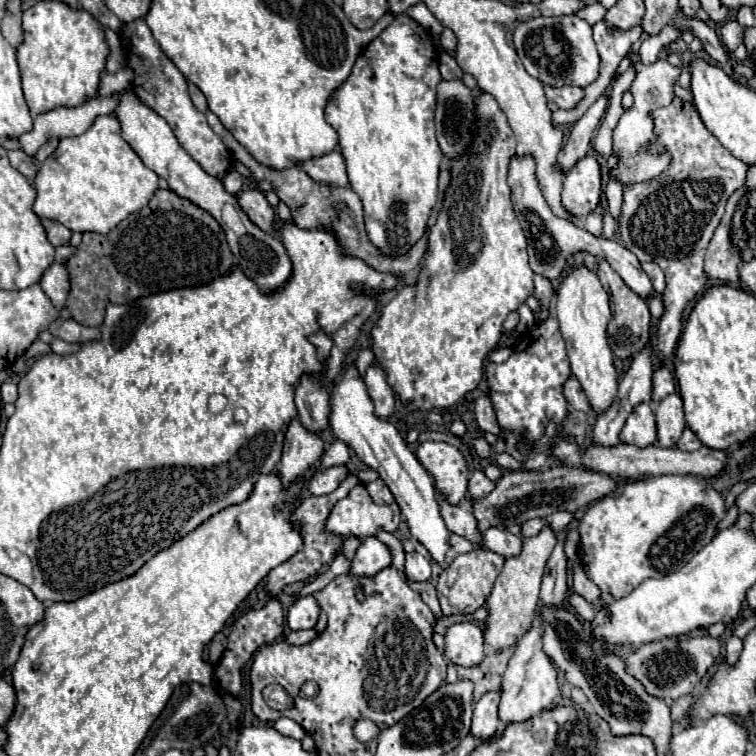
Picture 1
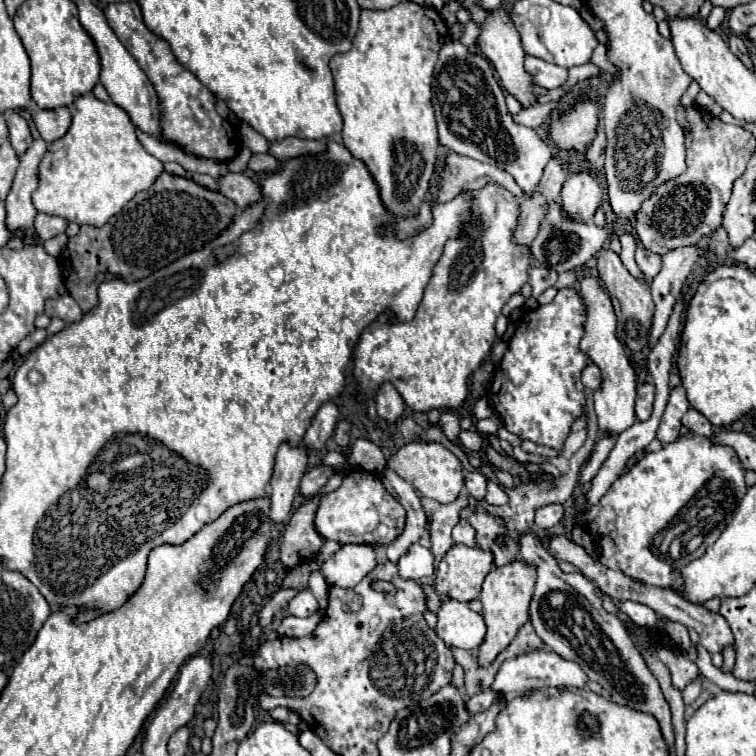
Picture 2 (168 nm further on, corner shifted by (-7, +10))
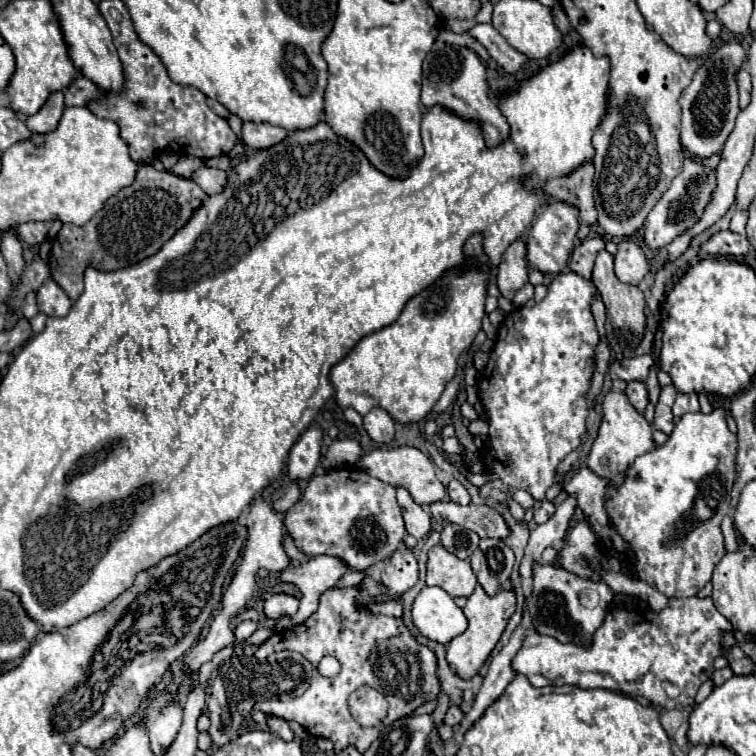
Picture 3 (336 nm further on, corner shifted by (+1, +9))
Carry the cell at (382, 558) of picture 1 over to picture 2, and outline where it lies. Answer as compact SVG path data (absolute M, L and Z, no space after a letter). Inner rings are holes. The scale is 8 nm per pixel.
M343 545L329 561L321 565L321 573L329 585L355 587L369 571L377 567L379 545Z

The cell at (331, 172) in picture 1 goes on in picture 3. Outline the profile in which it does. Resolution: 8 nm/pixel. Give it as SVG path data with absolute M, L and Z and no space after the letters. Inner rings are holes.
M243 122L243 132L241 138L243 142L251 148L251 150L261 150L261 148L269 148L277 142L281 142L287 136L285 128L267 124L267 122Z

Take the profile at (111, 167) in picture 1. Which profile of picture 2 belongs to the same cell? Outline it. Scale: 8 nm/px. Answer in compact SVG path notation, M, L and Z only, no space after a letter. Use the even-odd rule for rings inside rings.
M83 95L75 101L75 115L69 131L47 147L45 157L39 163L39 189L33 193L33 205L37 211L59 215L77 225L101 227L109 217L117 215L137 193L149 189L153 181L163 173L163 163L145 151L137 139L135 125L129 115L115 103L105 103L93 95Z

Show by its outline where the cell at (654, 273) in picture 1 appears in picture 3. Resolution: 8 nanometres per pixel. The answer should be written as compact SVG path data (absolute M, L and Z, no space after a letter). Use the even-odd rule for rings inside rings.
M619 242L615 254L615 276L627 284L639 284L651 270L645 252L635 242Z

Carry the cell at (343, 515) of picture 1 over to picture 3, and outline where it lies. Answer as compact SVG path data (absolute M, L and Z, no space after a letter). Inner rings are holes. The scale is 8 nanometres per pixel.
M355 466L313 476L295 506L287 510L283 524L303 554L337 556L347 568L359 572L387 560L405 536L395 488Z

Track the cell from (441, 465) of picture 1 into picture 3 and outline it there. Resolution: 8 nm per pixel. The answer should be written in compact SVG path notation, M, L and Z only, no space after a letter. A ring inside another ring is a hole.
M401 446L401 448L377 448L369 454L363 454L357 460L357 466L361 470L365 470L367 474L373 474L373 478L379 478L381 482L387 482L391 486L401 486L405 488L411 498L419 504L419 506L427 506L433 502L439 502L445 498L445 486L439 482L439 478L435 476L435 464L417 448L411 446Z

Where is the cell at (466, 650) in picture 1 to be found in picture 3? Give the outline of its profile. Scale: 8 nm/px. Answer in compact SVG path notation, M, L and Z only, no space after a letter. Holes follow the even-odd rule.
M425 586L415 596L411 618L421 636L441 644L447 644L451 638L467 630L463 610L439 586Z

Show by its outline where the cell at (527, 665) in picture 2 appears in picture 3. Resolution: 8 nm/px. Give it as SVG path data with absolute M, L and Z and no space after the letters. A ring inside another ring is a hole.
M669 598L667 606L661 612L655 612L649 604L635 606L613 606L601 628L593 634L591 644L577 646L575 642L561 644L557 638L549 638L545 634L529 634L513 660L513 670L525 674L529 682L537 688L543 686L563 686L575 684L581 688L607 688L615 692L623 692L629 696L643 696L651 704L673 710L685 708L693 704L693 698L703 682L707 682L713 674L713 662L721 656L721 634L725 630L735 630L731 622L715 608L711 598Z

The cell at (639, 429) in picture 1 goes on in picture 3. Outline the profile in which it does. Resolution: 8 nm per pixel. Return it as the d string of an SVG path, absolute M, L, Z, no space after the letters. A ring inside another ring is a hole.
M627 382L625 394L627 394L629 402L635 406L635 410L645 412L649 400L647 400L647 388L645 388L643 382Z

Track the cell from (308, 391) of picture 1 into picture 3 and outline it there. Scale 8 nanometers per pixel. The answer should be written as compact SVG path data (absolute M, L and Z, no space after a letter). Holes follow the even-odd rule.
M311 426L301 434L297 444L289 452L287 474L291 482L309 480L313 476L321 456L319 448L321 448L321 430L317 426Z

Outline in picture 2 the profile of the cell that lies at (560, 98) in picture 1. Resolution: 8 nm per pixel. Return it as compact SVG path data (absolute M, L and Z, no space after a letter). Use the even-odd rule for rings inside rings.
M529 55L525 59L525 69L533 75L535 83L545 87L545 89L561 87L569 79L569 71L565 67L559 67L559 65L547 63L547 61L537 59L537 57L529 57Z

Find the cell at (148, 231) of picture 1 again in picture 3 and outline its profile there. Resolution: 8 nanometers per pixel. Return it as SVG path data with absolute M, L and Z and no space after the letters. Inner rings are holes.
M141 166L133 184L119 190L105 206L83 226L63 224L53 240L49 268L55 282L71 300L79 298L83 290L83 270L93 266L97 270L119 270L155 254L187 220L193 210L201 206L207 194L189 178L157 170L155 166Z

